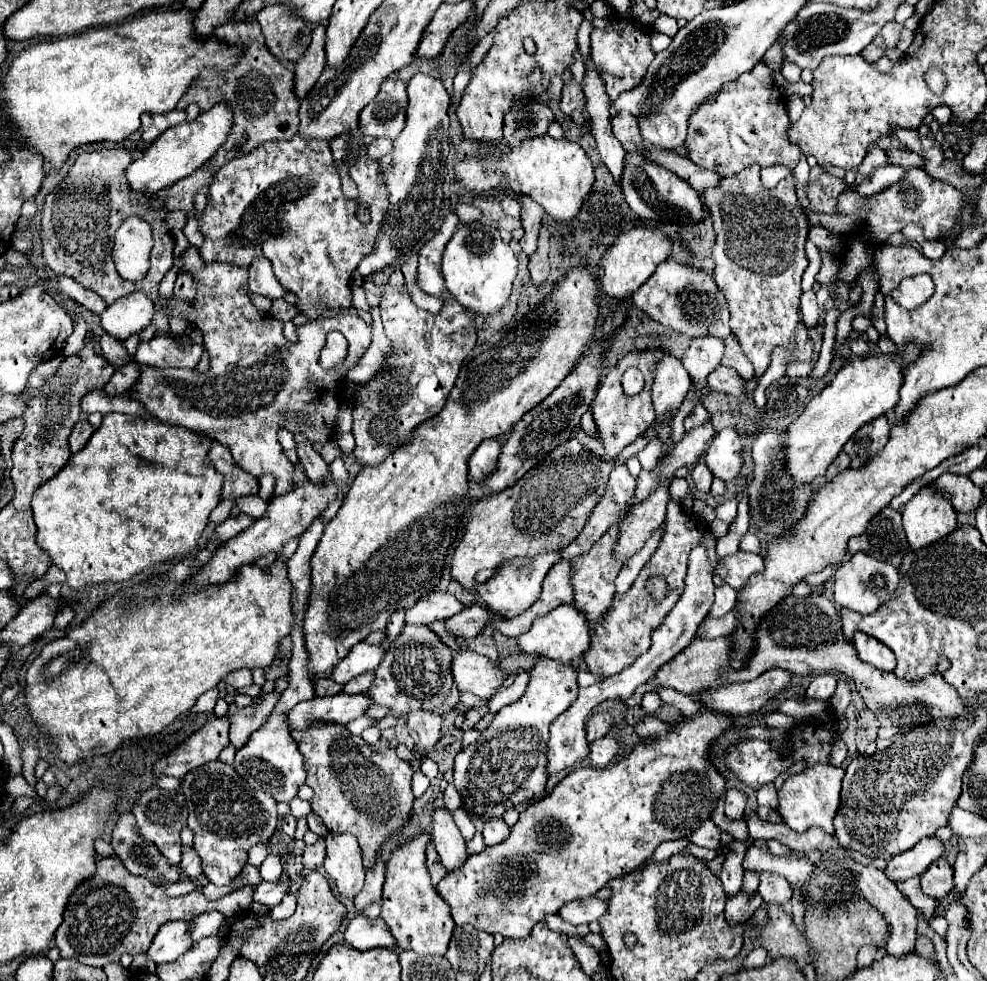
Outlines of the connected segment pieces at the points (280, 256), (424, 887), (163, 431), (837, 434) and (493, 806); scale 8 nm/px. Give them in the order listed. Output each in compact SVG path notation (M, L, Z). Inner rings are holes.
M295 135L291 141L271 141L271 143L263 143L263 147L257 147L255 151L251 151L249 155L243 155L239 159L233 159L231 163L225 163L217 175L215 175L215 181L209 185L209 207L205 209L203 217L197 213L197 221L201 225L201 233L205 235L205 243L201 247L201 257L205 261L227 261L231 265L237 265L237 267L249 267L251 265L251 259L253 257L267 257L273 265L273 271L275 271L275 277L279 283L283 283L283 287L287 291L291 291L297 301L295 301L295 307L299 309L299 313L303 313L305 317L309 319L317 319L319 315L323 315L325 311L331 311L331 309L349 309L351 307L351 287L349 287L349 281L351 281L351 273L357 269L357 265L361 263L361 259L373 251L373 245L375 245L375 237L377 237L377 231L383 223L383 215L387 211L387 205L389 205L389 191L387 191L387 183L385 183L385 177L383 177L383 171L379 167L379 163L375 159L369 159L367 155L361 157L355 167L349 169L349 175L355 179L357 183L357 189L359 189L359 201L355 199L347 199L341 191L341 181L339 181L339 169L337 165L333 163L333 155L331 155L331 145L329 141L305 141L301 135ZM359 203L365 203L369 209L371 209L371 223L369 225L361 225L359 219L355 217L355 211L359 207Z
M421 831L413 839L401 843L387 861L381 917L387 921L397 941L397 951L411 949L417 955L445 955L449 939L453 935L453 917L449 905L441 899L437 889L431 885L425 867L425 849L431 841L427 831Z
M109 413L103 417L101 427L91 435L87 445L69 459L67 467L63 467L63 471L59 471L59 475L55 475L55 479L49 479L43 487L39 487L39 491L35 491L33 501L31 501L35 525L37 525L37 543L45 551L49 551L49 555L53 557L53 565L59 565L65 571L67 583L71 589L83 589L87 585L105 583L105 581L113 581L113 583L127 581L135 573L143 573L151 565L163 563L163 561L179 557L179 555L187 555L189 551L197 549L197 541L209 523L209 513L221 501L221 487L225 481L223 475L219 475L207 459L209 447L211 447L211 439L205 433L197 433L197 431L191 431L191 429L179 427L179 425L169 425L155 417L131 417L131 415L119 415L119 413Z
M909 343L903 351L899 351L899 357L881 355L855 359L835 375L831 385L827 385L807 403L805 411L787 427L787 433L783 437L783 467L787 467L787 473L791 475L795 487L815 483L819 477L825 477L827 467L843 449L847 439L859 427L863 427L863 423L885 415L897 405L899 387L903 385L903 367L907 367L909 361L915 361L919 353L919 347Z
M539 657L537 663L529 671L529 685L525 695L513 703L503 707L491 721L491 725L479 735L479 739L469 745L467 749L459 751L455 757L455 787L463 797L465 809L469 809L475 815L483 815L485 819L491 817L503 817L503 813L509 807L517 805L527 805L535 799L541 799L545 793L545 783L547 783L547 773L545 773L545 763L547 763L547 739L549 739L549 725L555 721L565 709L571 707L571 703L577 699L577 671L573 669L571 663L561 663L561 661L551 661L547 657Z

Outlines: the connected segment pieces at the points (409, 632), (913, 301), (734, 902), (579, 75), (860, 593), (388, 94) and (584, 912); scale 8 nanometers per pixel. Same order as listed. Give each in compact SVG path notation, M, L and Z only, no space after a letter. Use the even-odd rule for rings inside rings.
M405 625L403 631L389 643L389 649L377 667L377 677L367 691L379 705L387 705L397 717L415 709L433 709L445 701L453 687L451 675L453 651L429 629L417 625ZM395 665L395 667L393 667ZM395 669L395 677L393 677Z
M929 274L907 277L893 290L891 297L906 309L915 309L927 302L934 293L935 285Z
M741 889L737 895L733 895L733 897L727 899L727 907L725 907L727 921L729 921L731 925L749 921L751 915L761 907L761 903L763 903L763 899L761 899L759 893L749 895L749 893L745 893L745 891Z
M579 49L573 53L573 65L571 65L571 73L573 73L573 77L575 77L575 79L579 79L579 83L583 81L585 63L583 63L583 55L581 55L581 51L579 51Z
M855 553L849 561L845 561L837 569L837 573L833 577L833 597L835 597L837 605L853 609L863 615L869 615L873 611L877 611L889 599L889 595L895 593L897 583L899 583L899 573L893 565L877 561L863 553Z
M395 77L385 79L377 99L373 99L361 113L359 127L363 135L395 139L405 127L407 101L407 85Z
M589 897L589 899L577 899L561 907L559 915L563 921L571 925L581 925L581 923L591 923L597 921L603 913L607 911L607 901L599 897Z

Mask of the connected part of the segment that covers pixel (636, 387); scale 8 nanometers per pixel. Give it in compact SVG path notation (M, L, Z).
M630 368L624 373L622 383L624 393L633 396L641 391L644 386L644 377L637 368Z

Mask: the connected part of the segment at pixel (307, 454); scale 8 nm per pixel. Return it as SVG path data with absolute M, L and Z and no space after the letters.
M295 433L293 439L297 443L297 455L299 455L299 461L301 461L303 469L305 469L305 473L307 473L307 477L311 481L323 481L323 479L327 479L329 465L313 449L313 443L305 435L301 435L301 433Z

